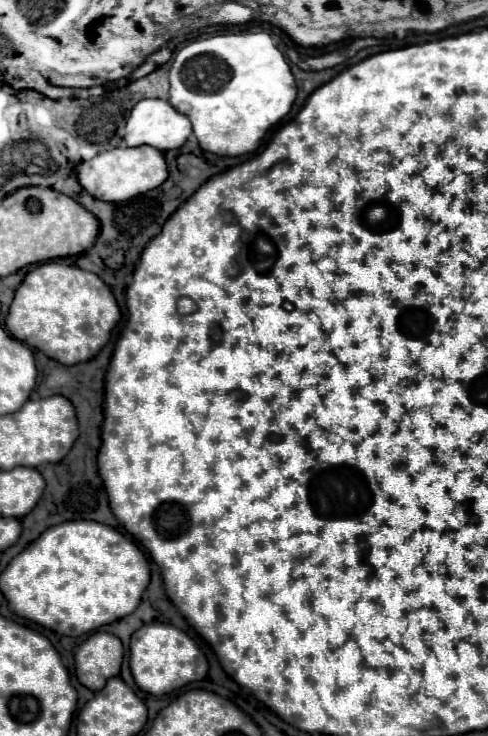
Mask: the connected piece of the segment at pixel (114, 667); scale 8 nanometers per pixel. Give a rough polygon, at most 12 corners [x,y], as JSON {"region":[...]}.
{"region":[[91,634],[75,652],[77,680],[97,692],[119,676],[123,644]]}

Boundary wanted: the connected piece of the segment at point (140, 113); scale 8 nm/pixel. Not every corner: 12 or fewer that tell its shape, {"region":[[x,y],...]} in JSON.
{"region":[[141,100],[125,126],[127,146],[175,150],[191,122],[167,100]]}

